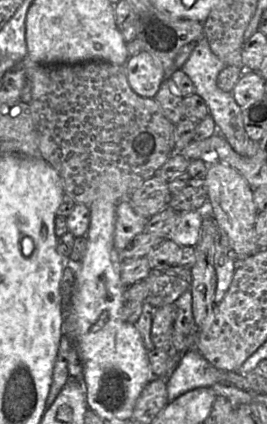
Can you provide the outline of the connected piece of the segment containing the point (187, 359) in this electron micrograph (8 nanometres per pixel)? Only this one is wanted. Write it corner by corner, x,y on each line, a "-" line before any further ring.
192,347
183,354
176,369
167,379
168,403
190,390
199,387
211,388
215,383
223,381
227,372
231,371
215,368
197,347

